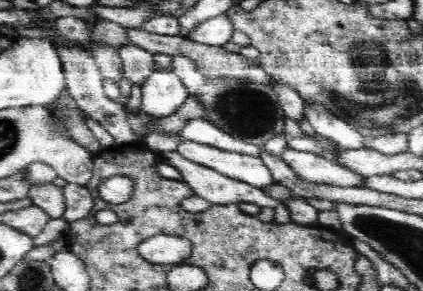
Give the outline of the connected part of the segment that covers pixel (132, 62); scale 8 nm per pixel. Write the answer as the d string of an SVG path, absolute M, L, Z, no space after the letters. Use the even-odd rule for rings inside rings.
M134 43L119 46L117 51L122 59L125 74L134 85L142 86L144 80L156 69L153 54Z

